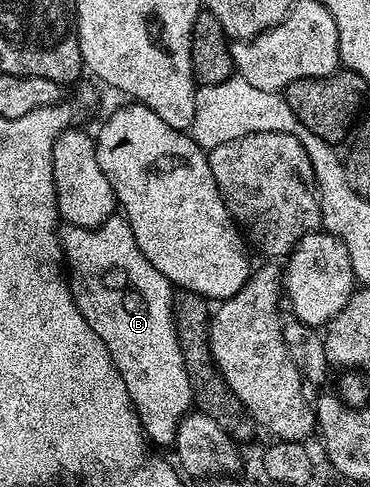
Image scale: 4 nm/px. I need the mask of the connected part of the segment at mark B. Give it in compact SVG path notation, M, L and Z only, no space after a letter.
M115 213L98 227L66 226L59 238L75 305L107 345L107 353L111 353L123 385L127 385L146 440L172 448L181 419L194 406L191 381L173 324L174 288L143 257L124 214Z

